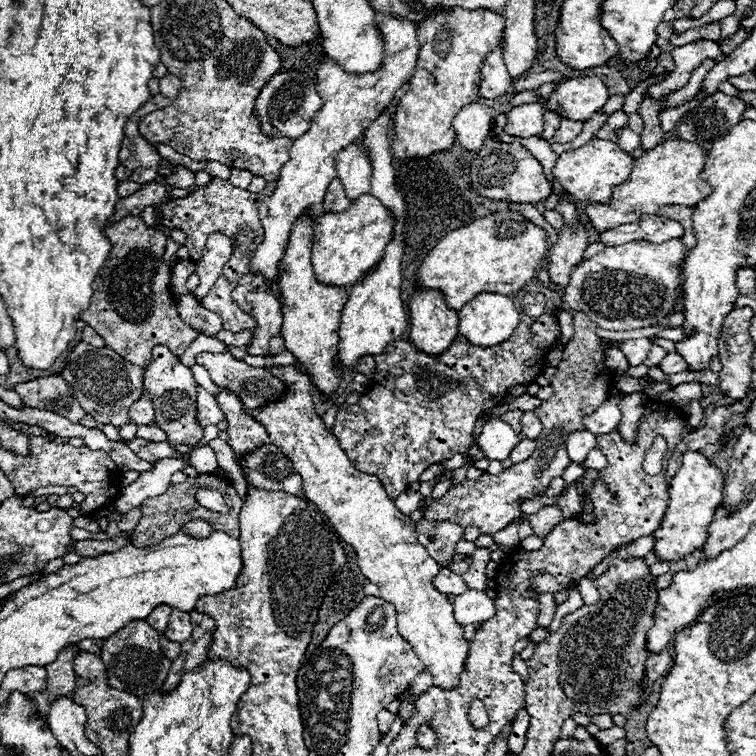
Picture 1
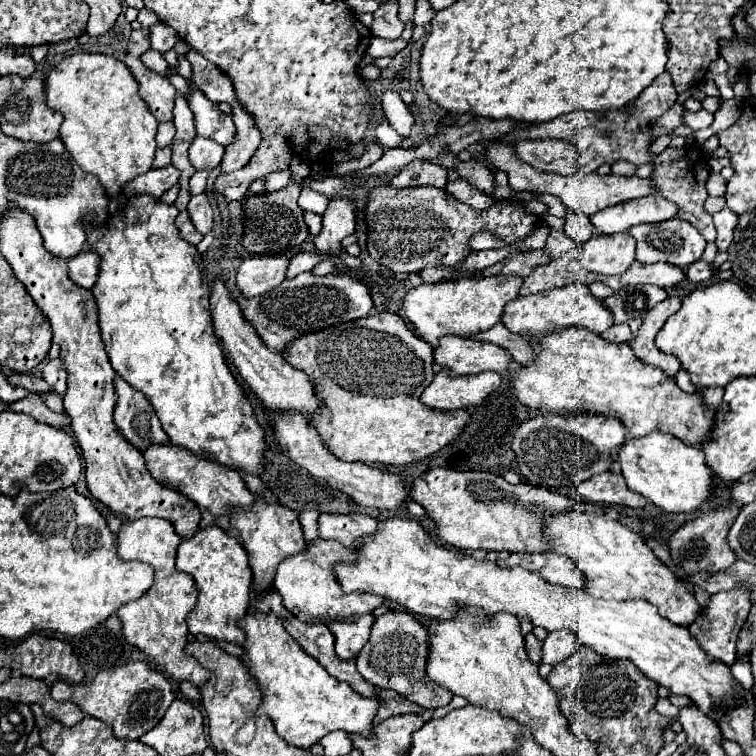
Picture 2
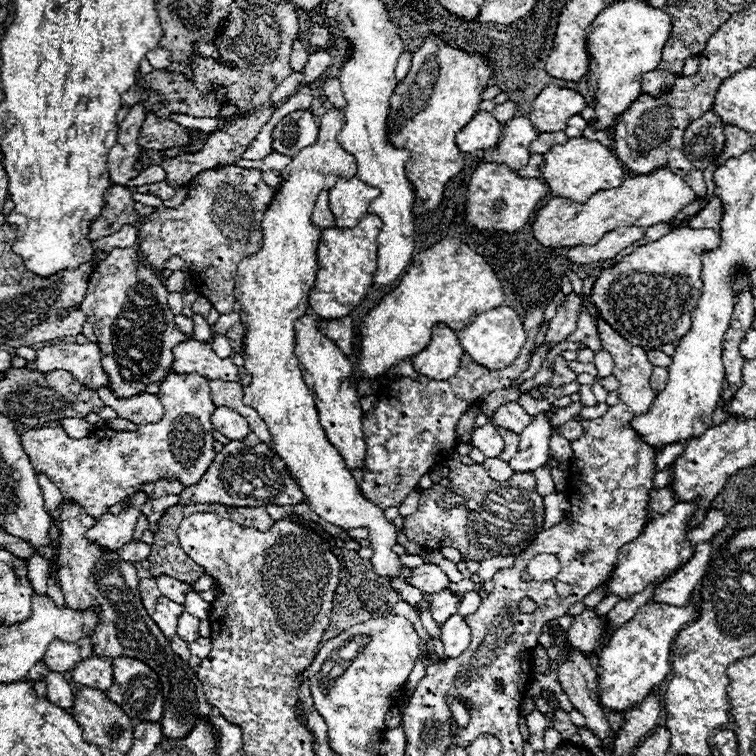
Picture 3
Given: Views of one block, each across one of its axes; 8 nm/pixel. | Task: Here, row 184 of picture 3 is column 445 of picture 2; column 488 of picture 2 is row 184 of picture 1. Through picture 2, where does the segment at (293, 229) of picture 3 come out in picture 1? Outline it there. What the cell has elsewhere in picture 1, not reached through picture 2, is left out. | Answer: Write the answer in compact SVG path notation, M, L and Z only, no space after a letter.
M376 12L376 28L380 28L380 36L384 40L384 56L376 72L350 74L342 70L328 56L320 60L320 66L316 70L316 76L318 76L316 92L324 104L314 116L310 130L304 136L294 140L294 146L290 150L290 160L280 168L276 192L260 204L260 222L264 226L264 240L250 262L250 270L262 272L262 276L272 282L278 280L278 264L284 256L292 222L296 222L296 218L302 214L306 206L312 208L314 216L324 214L322 200L324 200L324 192L328 184L336 178L334 160L338 152L344 146L348 146L352 140L358 140L364 134L364 130L392 102L394 92L402 84L406 84L414 74L418 52L420 52L420 42L416 36L418 24L402 16Z

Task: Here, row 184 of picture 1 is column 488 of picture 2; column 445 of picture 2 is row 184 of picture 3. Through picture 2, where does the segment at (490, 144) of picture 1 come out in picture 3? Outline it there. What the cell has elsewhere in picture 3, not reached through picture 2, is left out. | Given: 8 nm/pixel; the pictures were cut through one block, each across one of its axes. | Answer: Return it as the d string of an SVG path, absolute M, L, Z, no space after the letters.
M478 164L468 182L464 224L478 232L518 232L546 192L548 186L538 178L520 178L504 164Z

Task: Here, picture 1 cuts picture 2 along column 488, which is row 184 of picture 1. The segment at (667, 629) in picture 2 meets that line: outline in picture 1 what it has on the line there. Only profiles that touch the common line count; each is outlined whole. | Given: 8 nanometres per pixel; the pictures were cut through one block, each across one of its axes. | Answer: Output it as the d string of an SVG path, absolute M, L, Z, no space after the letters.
M598 138L594 140L596 140L594 144L584 144L580 148L560 154L552 168L552 174L560 180L562 188L572 196L576 196L578 200L586 200L586 202L590 200L592 204L610 204L612 188L628 180L634 166L634 158L632 154L624 152L616 142L598 140Z

